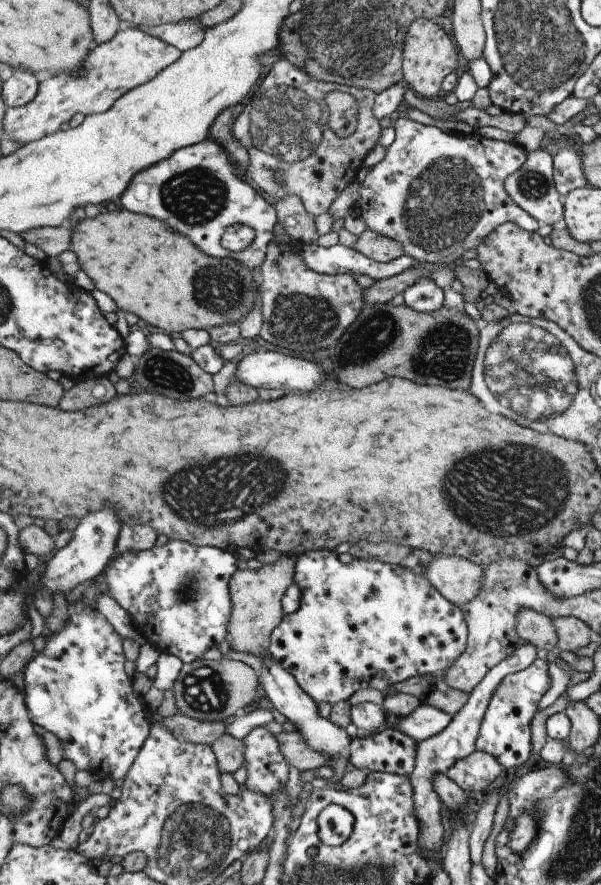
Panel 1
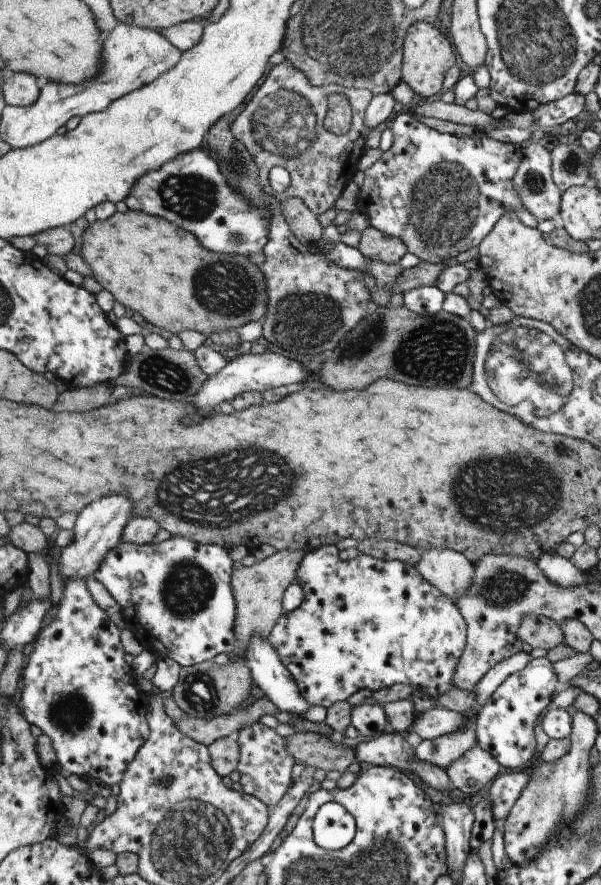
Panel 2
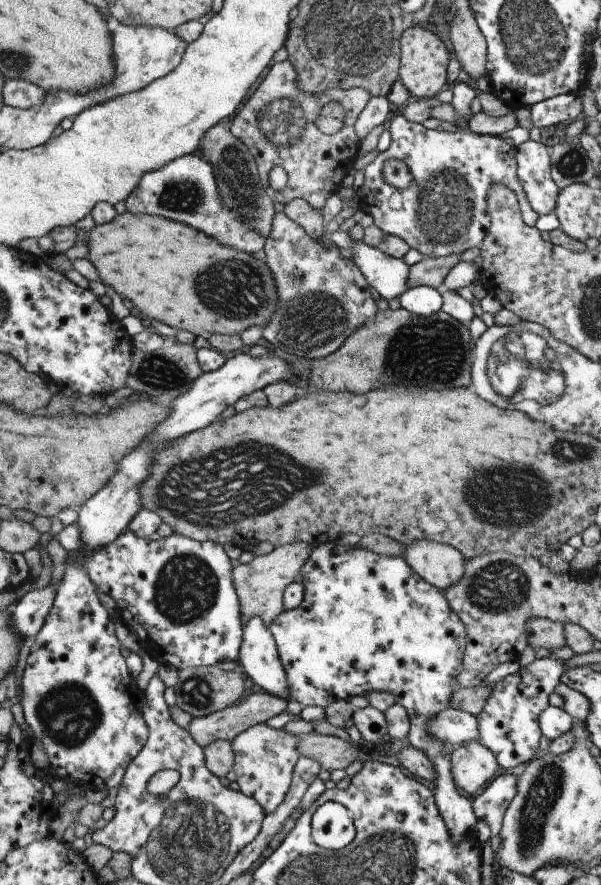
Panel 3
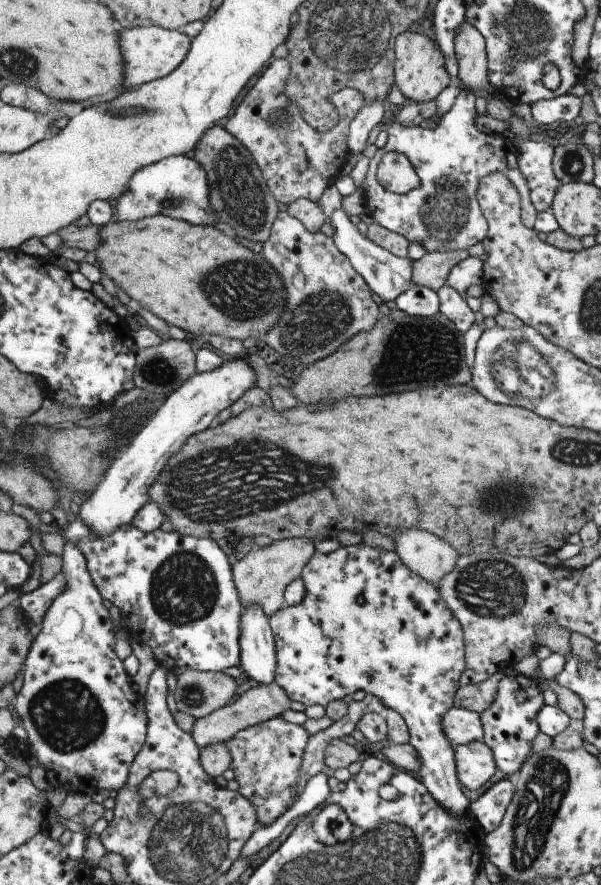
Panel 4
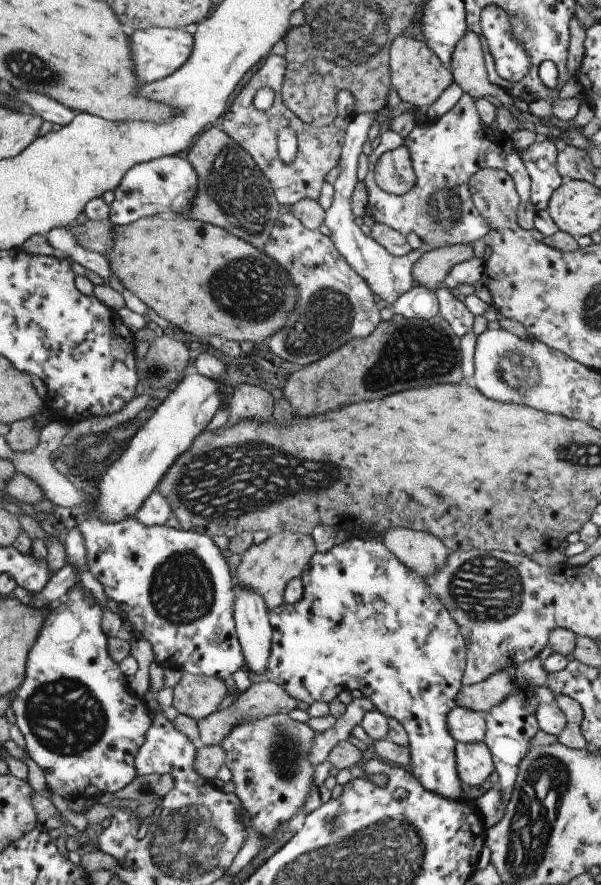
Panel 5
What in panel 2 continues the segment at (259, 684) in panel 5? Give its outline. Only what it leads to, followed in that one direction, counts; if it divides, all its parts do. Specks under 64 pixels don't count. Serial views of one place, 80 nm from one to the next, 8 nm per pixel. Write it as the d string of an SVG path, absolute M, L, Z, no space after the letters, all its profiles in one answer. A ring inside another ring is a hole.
M265 696L256 700L246 709L237 709L231 714L221 715L212 719L193 717L186 714L181 720L175 722L185 735L195 739L197 742L212 745L221 737L228 737L233 732L241 732L245 727L249 727L263 716L263 714L273 715L279 711L273 701Z

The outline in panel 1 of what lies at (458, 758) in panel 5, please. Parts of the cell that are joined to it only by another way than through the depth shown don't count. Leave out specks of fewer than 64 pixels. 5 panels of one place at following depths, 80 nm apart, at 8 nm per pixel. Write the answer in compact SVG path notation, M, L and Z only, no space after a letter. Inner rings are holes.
M475 750L453 762L453 766L444 774L455 782L460 790L468 793L485 791L487 786L501 774L502 769L491 754Z

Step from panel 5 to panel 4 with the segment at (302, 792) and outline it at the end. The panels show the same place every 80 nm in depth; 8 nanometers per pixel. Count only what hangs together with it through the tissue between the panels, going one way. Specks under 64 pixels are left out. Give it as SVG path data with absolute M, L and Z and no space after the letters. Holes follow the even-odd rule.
M277 717L243 729L226 742L233 757L231 770L239 784L238 790L256 806L260 825L273 825L299 798L303 751L308 737L302 725Z

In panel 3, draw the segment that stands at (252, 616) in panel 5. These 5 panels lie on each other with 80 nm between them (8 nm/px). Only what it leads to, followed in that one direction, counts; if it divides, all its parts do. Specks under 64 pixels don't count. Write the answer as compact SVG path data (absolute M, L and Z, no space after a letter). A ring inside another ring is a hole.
M253 617L245 627L238 665L266 693L291 701L276 638L261 617Z

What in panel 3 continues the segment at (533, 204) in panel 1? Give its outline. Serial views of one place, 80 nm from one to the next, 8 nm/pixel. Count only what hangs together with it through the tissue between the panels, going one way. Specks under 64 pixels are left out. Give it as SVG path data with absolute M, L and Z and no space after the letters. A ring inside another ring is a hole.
M539 141L516 145L516 177L523 194L538 215L554 212L558 188L550 175L550 153Z

